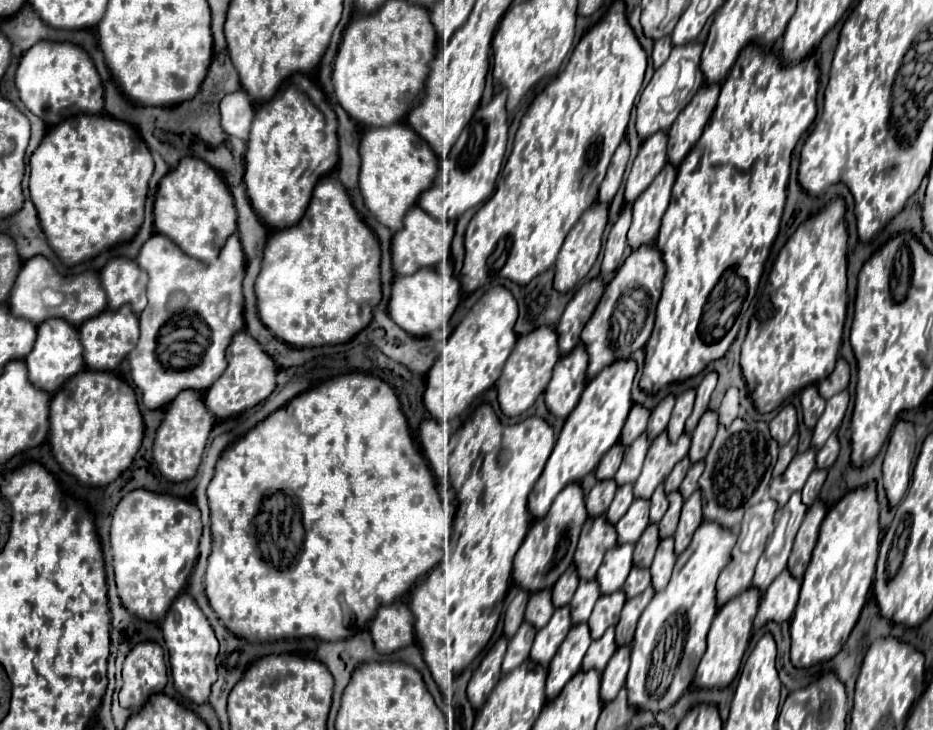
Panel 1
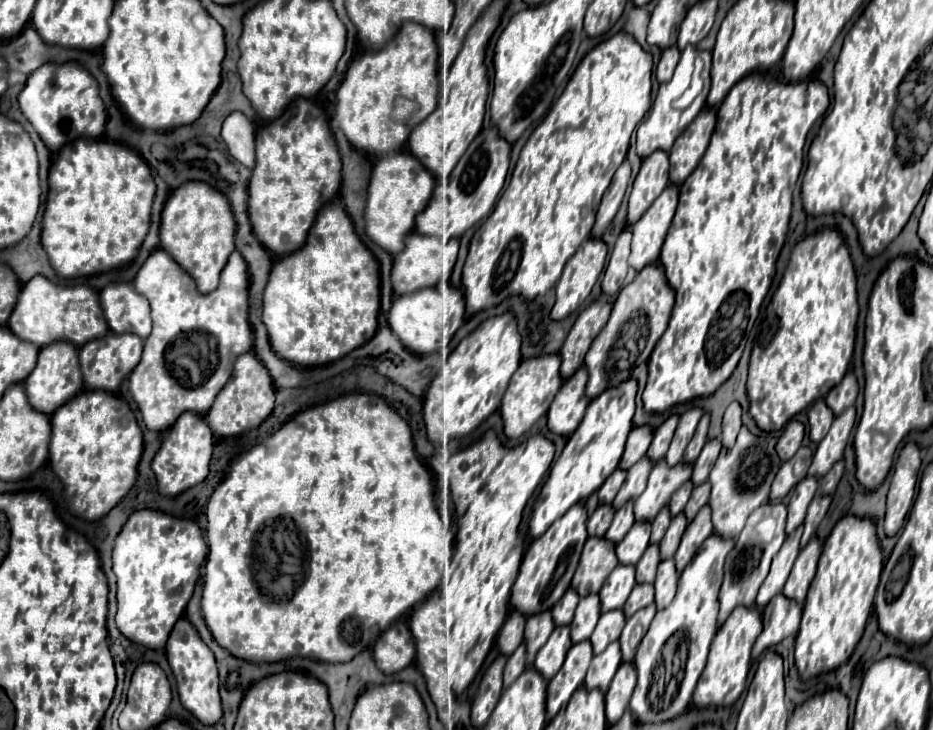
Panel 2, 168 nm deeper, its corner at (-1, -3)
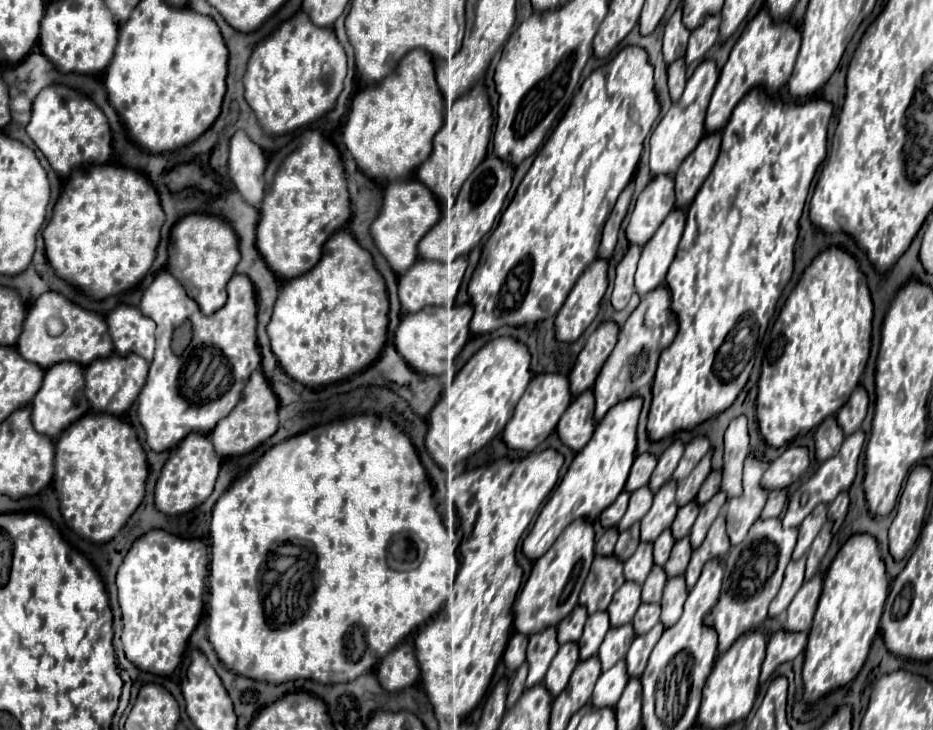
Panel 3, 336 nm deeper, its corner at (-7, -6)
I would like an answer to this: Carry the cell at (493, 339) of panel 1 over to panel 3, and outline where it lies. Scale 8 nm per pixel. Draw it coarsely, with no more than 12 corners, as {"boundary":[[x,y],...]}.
{"boundary":[[524,342],[484,344],[428,414],[450,468],[510,420],[532,378]]}

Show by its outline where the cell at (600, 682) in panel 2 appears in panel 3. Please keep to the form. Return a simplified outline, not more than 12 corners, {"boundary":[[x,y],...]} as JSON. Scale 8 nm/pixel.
{"boundary":[[626,662],[602,672],[592,694],[596,708],[616,706],[628,682]]}

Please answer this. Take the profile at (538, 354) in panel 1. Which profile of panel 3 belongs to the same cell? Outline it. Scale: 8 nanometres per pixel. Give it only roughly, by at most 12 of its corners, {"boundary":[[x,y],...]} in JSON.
{"boundary":[[568,378],[530,380],[502,432],[532,452],[572,402]]}

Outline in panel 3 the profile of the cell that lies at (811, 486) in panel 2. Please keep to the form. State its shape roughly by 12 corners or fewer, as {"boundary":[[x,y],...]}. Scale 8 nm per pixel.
{"boundary":[[818,506],[798,528],[794,560],[808,552],[826,520],[826,506]]}

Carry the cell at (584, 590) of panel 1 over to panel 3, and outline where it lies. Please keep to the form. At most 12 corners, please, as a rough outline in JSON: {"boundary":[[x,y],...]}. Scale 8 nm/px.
{"boundary":[[606,612],[588,616],[578,640],[580,660],[598,652],[610,622]]}

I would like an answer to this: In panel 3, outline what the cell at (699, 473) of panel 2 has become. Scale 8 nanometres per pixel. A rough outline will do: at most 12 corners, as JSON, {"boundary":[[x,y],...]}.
{"boundary":[[712,470],[696,496],[698,504],[720,490],[722,470]]}

